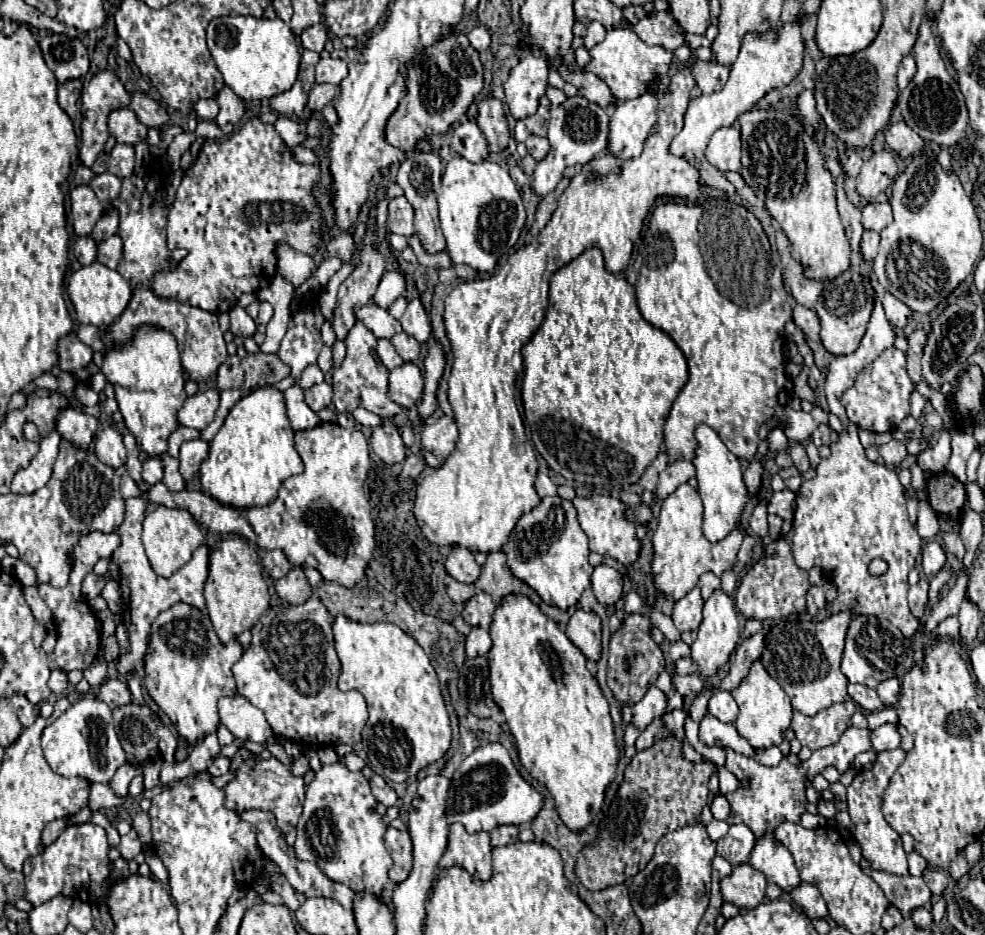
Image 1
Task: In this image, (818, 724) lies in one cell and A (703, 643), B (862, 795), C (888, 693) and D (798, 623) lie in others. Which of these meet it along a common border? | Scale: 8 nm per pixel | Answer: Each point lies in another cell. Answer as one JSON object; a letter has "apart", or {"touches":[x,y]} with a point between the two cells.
{"A":"apart","B":"apart","C":"apart","D":{"touches":[819,709]}}

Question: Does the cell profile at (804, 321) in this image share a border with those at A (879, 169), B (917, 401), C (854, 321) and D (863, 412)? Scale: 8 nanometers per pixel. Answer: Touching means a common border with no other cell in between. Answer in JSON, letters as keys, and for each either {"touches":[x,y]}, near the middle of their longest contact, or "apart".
{"A":"apart","B":"apart","C":{"touches":[819,323]},"D":"apart"}

